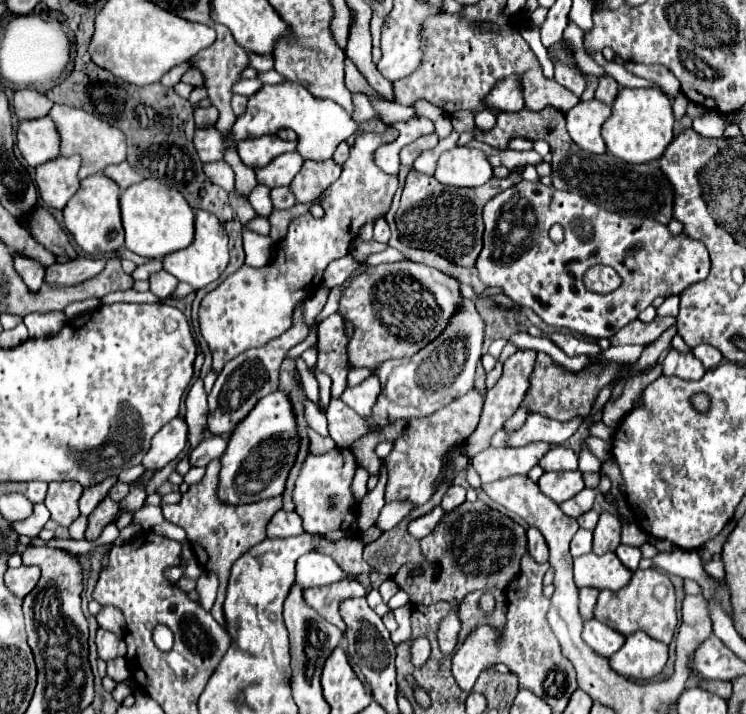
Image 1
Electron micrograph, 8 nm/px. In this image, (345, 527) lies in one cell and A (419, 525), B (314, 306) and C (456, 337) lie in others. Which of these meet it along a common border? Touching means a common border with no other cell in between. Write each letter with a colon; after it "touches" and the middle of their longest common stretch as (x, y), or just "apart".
A: apart
B: apart
C: touches (343, 447)

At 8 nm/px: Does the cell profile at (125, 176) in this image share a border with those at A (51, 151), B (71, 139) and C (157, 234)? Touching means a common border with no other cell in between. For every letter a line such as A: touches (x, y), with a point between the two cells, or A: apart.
A: apart
B: touches (113, 164)
C: touches (131, 185)

